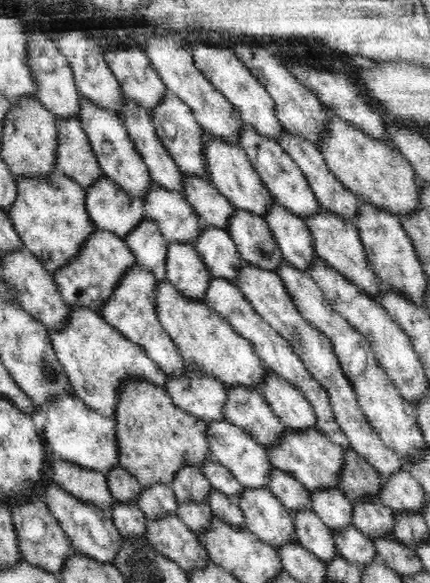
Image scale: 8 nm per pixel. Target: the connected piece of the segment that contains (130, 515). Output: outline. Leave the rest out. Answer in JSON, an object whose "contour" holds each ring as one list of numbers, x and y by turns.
{"contour":[[116,501,109,514,122,537,145,537,147,535,148,519,137,503]]}

